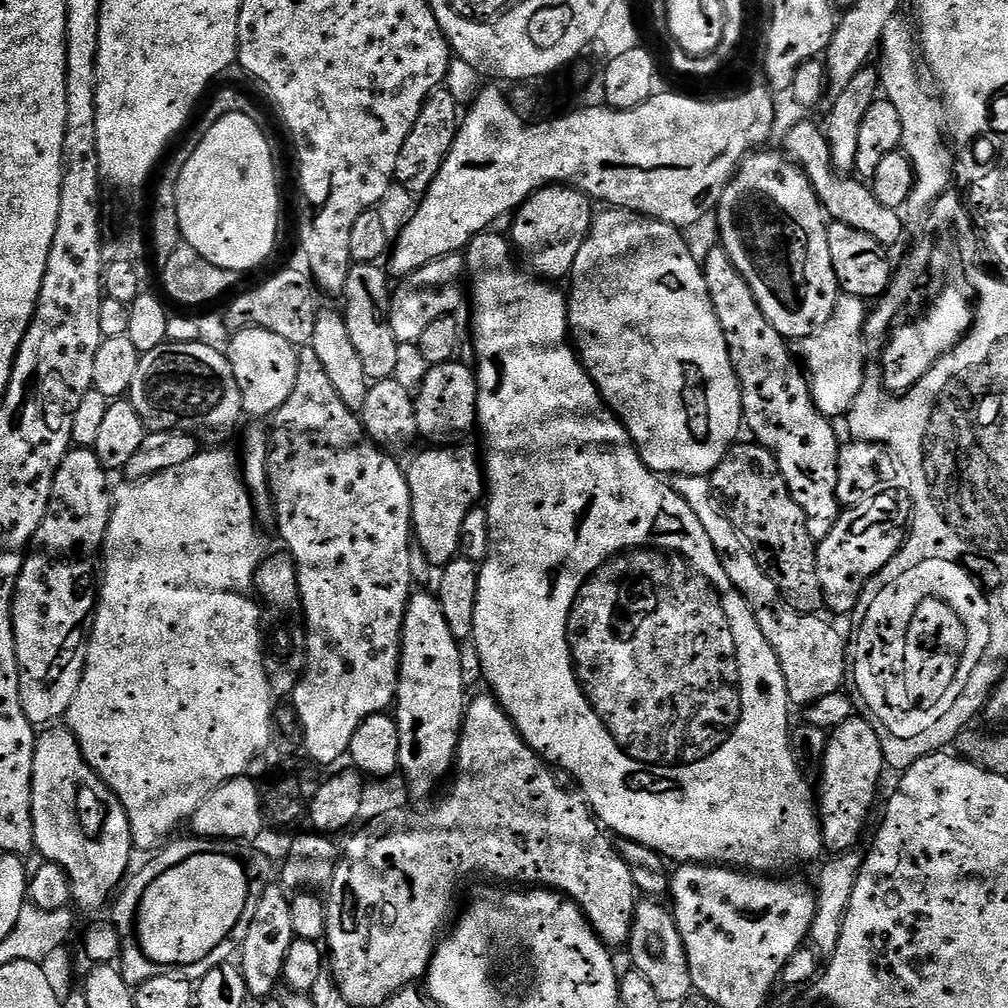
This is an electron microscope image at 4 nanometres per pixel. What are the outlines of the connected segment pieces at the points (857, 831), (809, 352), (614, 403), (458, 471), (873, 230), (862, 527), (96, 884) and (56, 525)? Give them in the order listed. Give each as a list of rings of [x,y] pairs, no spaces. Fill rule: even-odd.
[[[853,714],[842,726],[831,729],[823,764],[819,765],[818,815],[824,846],[829,853],[850,852],[857,847],[868,824],[868,815],[876,804],[880,775],[886,772],[884,751],[877,725]]]
[[[841,294],[834,306],[834,314],[822,330],[814,330],[806,338],[795,341],[794,352],[812,386],[812,397],[822,415],[843,417],[864,385],[864,323],[868,321],[869,305],[865,301]]]
[[[604,210],[601,216],[599,213],[593,219],[590,234],[586,242],[582,242],[582,248],[570,273],[571,280],[572,292],[567,293],[568,330],[571,343],[576,349],[576,355],[583,362],[585,370],[590,374],[594,386],[598,386],[600,397],[623,422],[632,443],[636,445],[642,462],[651,472],[663,474],[668,478],[673,476],[711,477],[713,470],[722,462],[722,458],[726,458],[726,454],[732,451],[734,445],[741,439],[740,428],[742,432],[744,407],[740,393],[740,380],[736,377],[736,371],[730,362],[722,326],[718,322],[718,314],[714,314],[714,306],[706,290],[704,269],[701,261],[696,260],[694,254],[690,254],[683,235],[671,224],[664,224],[661,220],[651,220],[649,216],[640,216],[636,212],[623,210]]]
[[[428,446],[425,447],[425,452],[420,452],[412,460],[412,465],[407,465],[406,475],[408,485],[410,486],[410,502],[412,503],[412,531],[414,533],[415,543],[420,543],[420,548],[424,551],[424,556],[430,563],[435,566],[443,566],[457,559],[460,550],[460,535],[462,534],[462,522],[466,522],[466,514],[470,514],[472,509],[481,503],[482,497],[486,492],[486,481],[484,478],[484,470],[482,467],[481,457],[472,448],[460,448],[464,446]]]
[[[808,120],[798,121],[785,134],[782,151],[810,178],[820,199],[820,205],[824,207],[825,213],[835,223],[850,226],[885,246],[896,244],[903,238],[905,217],[895,208],[882,206],[882,202],[878,202],[878,198],[874,198],[872,189],[867,183],[856,178],[846,178],[845,173],[836,171],[836,167],[832,164],[830,142],[824,137],[823,127],[819,123],[811,124]]]
[[[880,496],[874,502],[849,507],[841,511],[836,520],[834,530],[826,534],[826,538],[816,545],[816,569],[818,582],[822,582],[822,594],[827,611],[837,612],[844,616],[847,612],[856,612],[859,609],[859,598],[863,588],[892,558],[898,554],[906,539],[906,512],[894,498]]]
[[[52,726],[41,731],[36,737],[32,771],[32,821],[35,851],[40,851],[47,863],[57,864],[68,876],[71,899],[75,907],[100,908],[109,899],[108,904],[117,889],[125,883],[130,872],[128,863],[131,862],[132,856],[134,857],[130,822],[118,798],[110,795],[100,777],[86,762],[76,737],[67,727]]]
[[[73,447],[64,455],[54,478],[48,513],[28,544],[28,555],[18,574],[16,592],[12,596],[12,629],[20,667],[20,701],[33,726],[48,726],[59,721],[56,719],[67,713],[84,678],[88,640],[92,637],[92,621],[102,583],[102,549],[114,503],[108,480],[110,473],[98,462],[93,449]]]

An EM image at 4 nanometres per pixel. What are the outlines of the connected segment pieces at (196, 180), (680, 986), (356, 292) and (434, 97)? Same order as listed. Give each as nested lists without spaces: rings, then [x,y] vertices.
[[[226,114],[226,118],[218,118],[214,126],[203,129],[202,142],[193,152],[187,153],[186,159],[180,164],[180,176],[176,179],[176,193],[178,194],[178,222],[180,223],[180,235],[183,243],[188,244],[206,262],[214,262],[214,266],[222,266],[222,270],[234,270],[241,274],[247,274],[251,268],[256,268],[276,248],[276,235],[280,232],[280,188],[276,185],[276,164],[272,161],[272,148],[268,145],[268,136],[259,128],[257,117],[246,114]]]
[[[660,902],[637,903],[626,951],[632,955],[631,967],[640,972],[642,978],[646,978],[646,982],[650,982],[654,994],[658,994],[661,1005],[680,1004],[688,995],[693,995],[690,966],[682,942],[682,934],[678,934],[676,917],[665,905],[663,908]]]
[[[379,263],[353,264],[342,293],[342,315],[346,330],[350,330],[350,339],[354,342],[358,359],[362,361],[362,370],[366,370],[368,379],[372,382],[393,379],[394,369],[397,368],[400,343],[394,338],[394,330],[390,330],[388,321],[394,291],[393,285],[388,285],[388,280],[390,281],[389,273]]]
[[[444,86],[433,90],[418,114],[418,122],[414,122],[414,130],[410,130],[406,142],[402,142],[402,154],[398,154],[396,163],[395,183],[401,184],[408,192],[423,194],[430,186],[430,182],[438,178],[438,170],[442,170],[442,162],[446,162],[450,146],[454,146],[454,138],[460,128],[461,119],[462,108],[454,95]]]

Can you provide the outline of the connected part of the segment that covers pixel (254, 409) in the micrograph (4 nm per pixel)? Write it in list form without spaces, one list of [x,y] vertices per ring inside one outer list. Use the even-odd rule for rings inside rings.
[[[258,327],[233,331],[230,337],[232,337],[232,341],[229,342],[228,348],[226,347],[226,355],[234,370],[234,378],[238,378],[238,390],[242,394],[244,416],[248,418],[275,416],[276,411],[286,402],[286,398],[290,398],[290,393],[294,390],[294,381],[298,378],[298,348],[282,338],[281,335]]]

